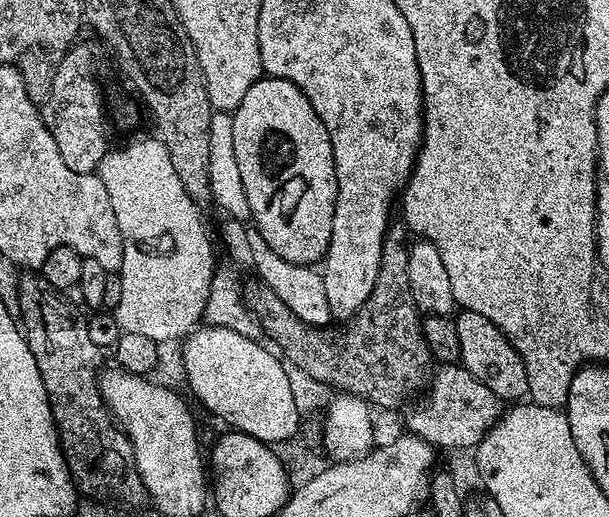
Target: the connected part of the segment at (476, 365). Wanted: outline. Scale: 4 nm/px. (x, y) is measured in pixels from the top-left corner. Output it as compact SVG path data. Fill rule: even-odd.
M465 310L457 313L454 320L456 338L460 338L460 354L462 367L467 368L492 394L496 394L504 402L518 400L530 391L528 386L528 370L524 370L524 362L508 338L484 314L476 314ZM459 315L459 316L458 316Z

